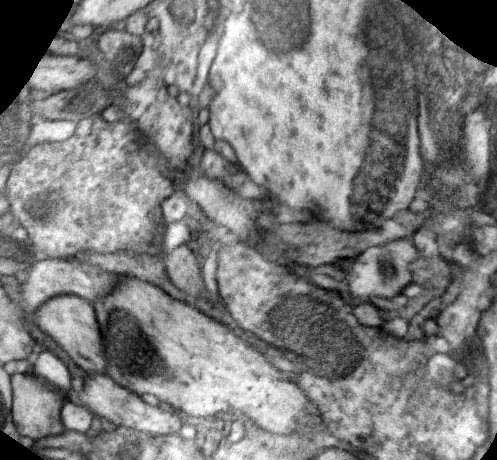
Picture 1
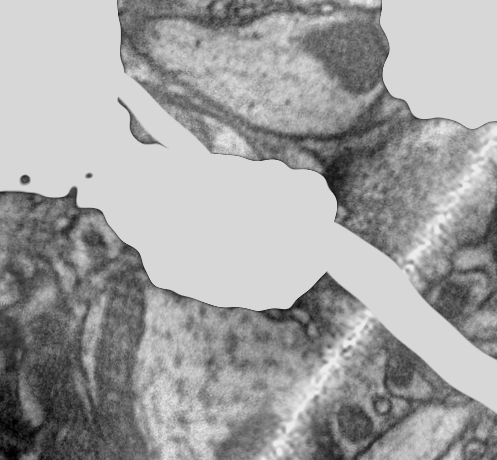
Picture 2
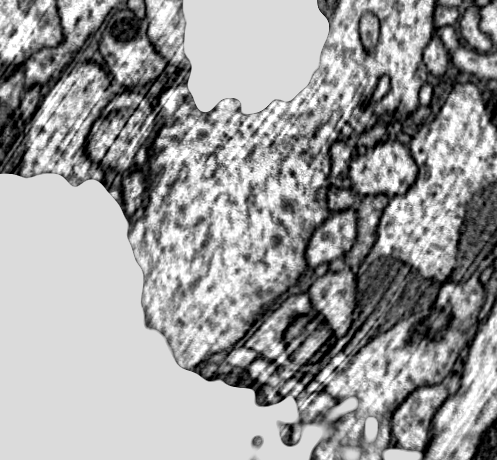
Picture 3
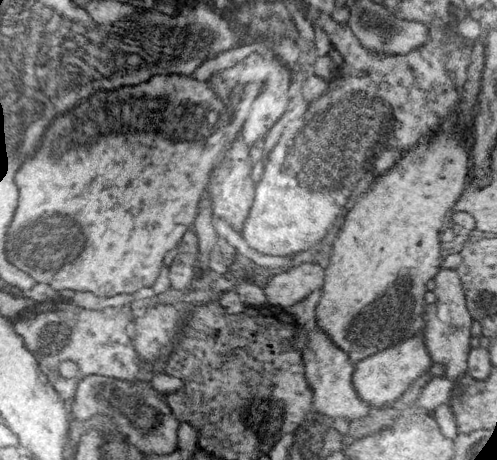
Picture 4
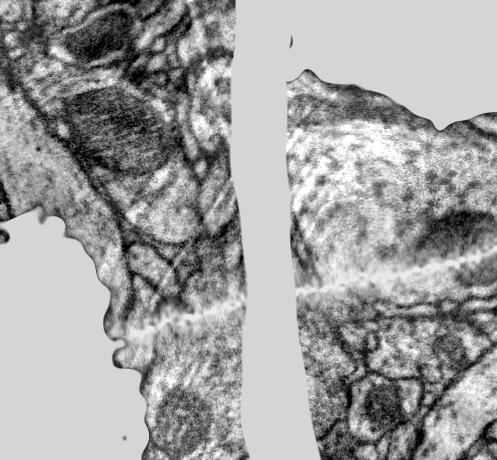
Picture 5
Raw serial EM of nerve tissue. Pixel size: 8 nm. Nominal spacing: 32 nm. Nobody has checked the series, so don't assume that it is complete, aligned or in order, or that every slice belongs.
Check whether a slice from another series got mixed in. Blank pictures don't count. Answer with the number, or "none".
3

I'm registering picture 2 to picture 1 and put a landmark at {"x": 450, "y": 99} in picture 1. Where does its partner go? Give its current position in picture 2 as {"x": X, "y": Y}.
{"x": 67, "y": 431}

